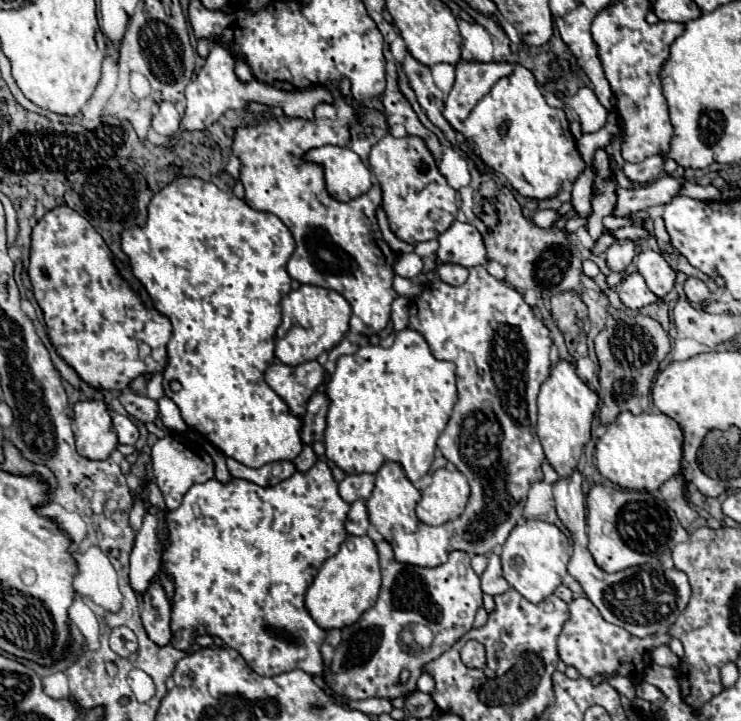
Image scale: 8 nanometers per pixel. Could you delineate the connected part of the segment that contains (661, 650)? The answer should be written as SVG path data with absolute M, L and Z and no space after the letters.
M657 646L657 648L653 648L651 658L659 666L671 666L671 668L679 666L679 658L669 650L669 646Z

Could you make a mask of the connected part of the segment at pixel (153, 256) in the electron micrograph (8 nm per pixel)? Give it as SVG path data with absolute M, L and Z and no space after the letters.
M197 176L175 178L173 182L169 182L169 186L165 186L165 190L161 190L153 196L153 202L149 202L149 216L147 216L145 226L137 226L137 230L121 232L121 250L129 256L131 272L143 284L147 294L151 296L153 308L159 314L167 316L173 326L173 336L167 344L167 366L163 372L163 390L165 390L165 396L171 398L179 406L181 416L187 422L187 426L197 430L199 434L203 434L207 440L211 440L225 456L235 458L237 462L251 466L251 468L259 468L259 466L265 466L265 464L277 462L277 460L293 460L303 448L301 438L299 438L301 418L295 418L289 412L287 404L263 380L263 372L275 360L273 348L275 348L275 330L281 324L281 298L285 294L289 294L289 290L291 290L291 276L287 274L285 266L295 250L295 242L293 242L289 228L275 214L253 210L245 200L237 198L233 194L233 190L221 190L213 182L205 182Z

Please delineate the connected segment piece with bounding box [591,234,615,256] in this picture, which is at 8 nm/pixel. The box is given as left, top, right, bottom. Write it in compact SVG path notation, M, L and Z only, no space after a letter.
M603 234L595 244L593 244L593 248L591 248L591 252L595 254L595 256L601 256L611 244L615 242L615 238L613 236L609 236L609 234Z

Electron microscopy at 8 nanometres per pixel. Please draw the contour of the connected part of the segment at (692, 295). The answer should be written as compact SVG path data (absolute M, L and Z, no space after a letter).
M689 276L689 278L685 280L683 288L685 288L685 294L687 294L687 298L689 298L691 304L699 304L699 302L711 298L711 292L709 292L707 284L705 284L703 280L695 278L695 276Z

